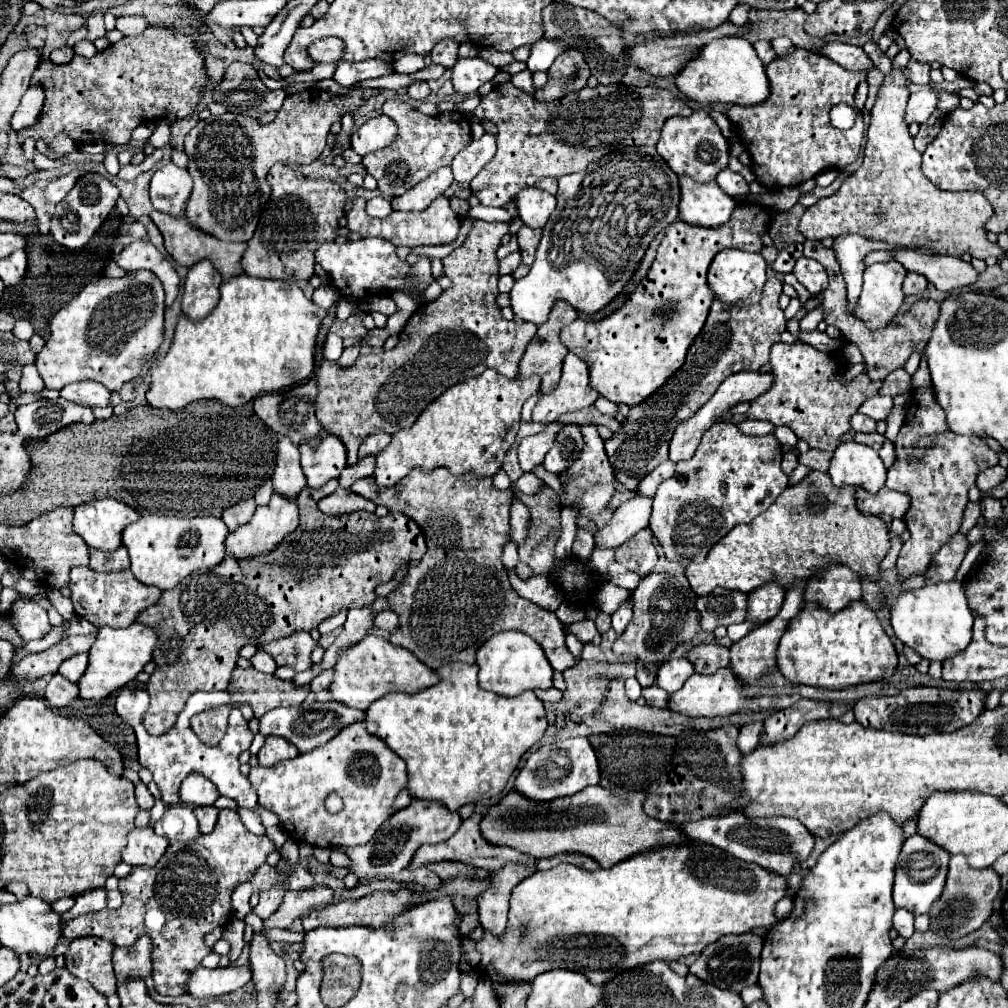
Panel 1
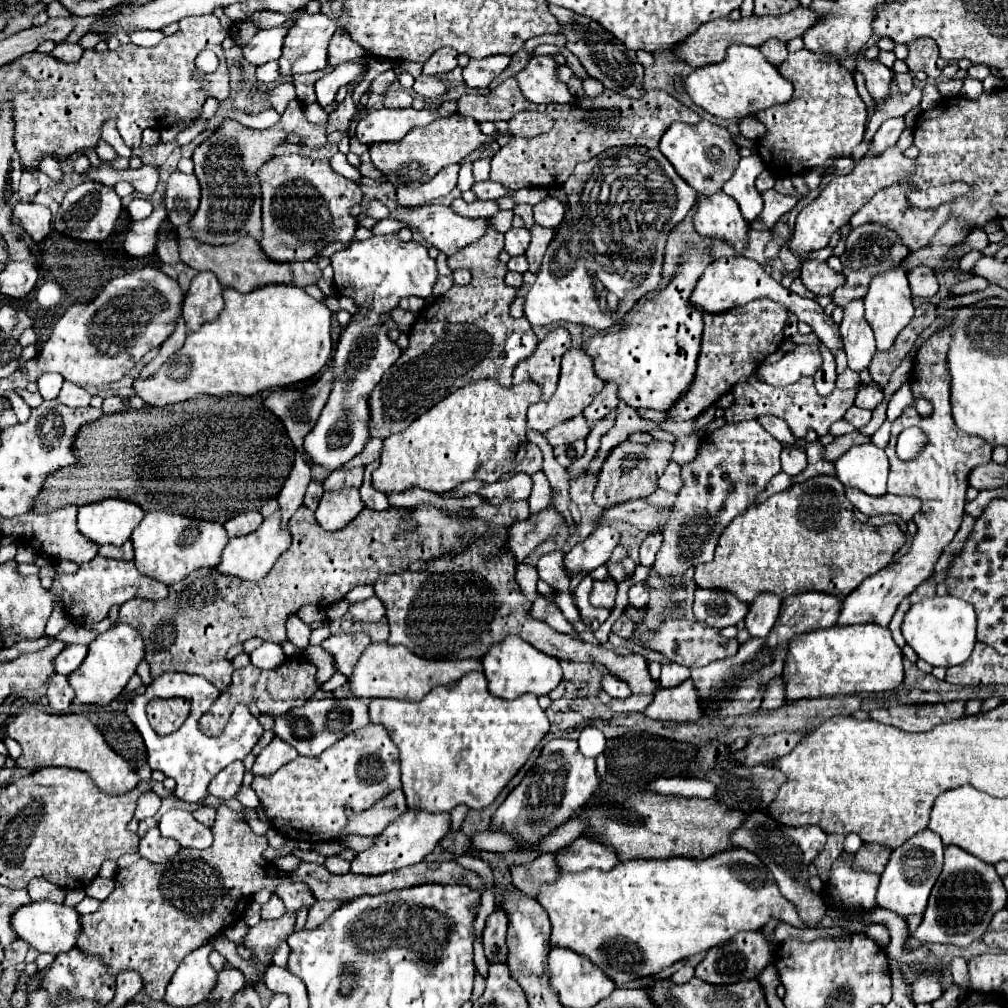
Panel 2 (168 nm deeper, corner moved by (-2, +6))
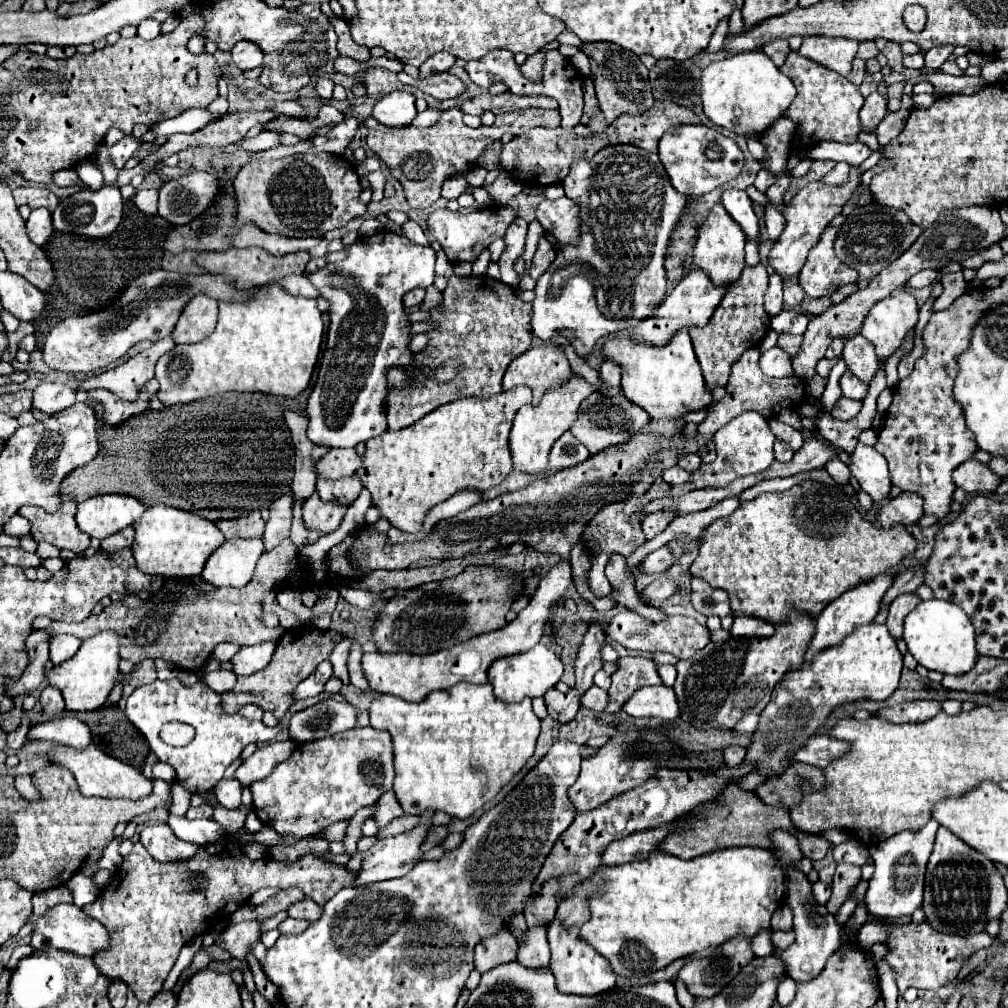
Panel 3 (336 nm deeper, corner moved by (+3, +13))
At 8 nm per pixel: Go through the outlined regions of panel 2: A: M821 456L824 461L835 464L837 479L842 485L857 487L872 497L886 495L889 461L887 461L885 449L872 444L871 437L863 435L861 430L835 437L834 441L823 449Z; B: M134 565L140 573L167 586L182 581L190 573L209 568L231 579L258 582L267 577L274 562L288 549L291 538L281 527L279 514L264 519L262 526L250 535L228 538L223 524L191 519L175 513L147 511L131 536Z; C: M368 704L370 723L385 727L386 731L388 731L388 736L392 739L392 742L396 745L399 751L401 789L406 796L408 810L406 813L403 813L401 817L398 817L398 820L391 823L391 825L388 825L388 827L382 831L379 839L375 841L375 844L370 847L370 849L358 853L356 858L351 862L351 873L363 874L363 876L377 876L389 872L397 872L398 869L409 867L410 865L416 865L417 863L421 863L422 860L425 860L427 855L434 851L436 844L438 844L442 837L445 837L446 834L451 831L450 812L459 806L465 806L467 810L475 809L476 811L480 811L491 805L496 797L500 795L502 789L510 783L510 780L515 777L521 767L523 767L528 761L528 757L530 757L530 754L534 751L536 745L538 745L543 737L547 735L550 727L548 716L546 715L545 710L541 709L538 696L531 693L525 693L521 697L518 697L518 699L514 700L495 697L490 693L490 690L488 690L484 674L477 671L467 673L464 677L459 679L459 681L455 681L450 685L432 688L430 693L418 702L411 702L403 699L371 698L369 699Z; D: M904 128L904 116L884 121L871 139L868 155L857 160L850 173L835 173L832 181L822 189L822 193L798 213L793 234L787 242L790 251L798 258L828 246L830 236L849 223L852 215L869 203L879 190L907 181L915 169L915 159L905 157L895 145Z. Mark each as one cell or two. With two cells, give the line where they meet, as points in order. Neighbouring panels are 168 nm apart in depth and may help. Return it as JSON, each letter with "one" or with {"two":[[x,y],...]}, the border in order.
{"A":{"two":[[870,442],[855,444],[846,450],[835,463]]},"B":{"two":[[229,538],[220,554],[213,570]]},"C":{"two":[[408,810],[429,812],[449,812]]},"D":{"two":[[894,145],[892,144],[878,156],[868,156]]}}

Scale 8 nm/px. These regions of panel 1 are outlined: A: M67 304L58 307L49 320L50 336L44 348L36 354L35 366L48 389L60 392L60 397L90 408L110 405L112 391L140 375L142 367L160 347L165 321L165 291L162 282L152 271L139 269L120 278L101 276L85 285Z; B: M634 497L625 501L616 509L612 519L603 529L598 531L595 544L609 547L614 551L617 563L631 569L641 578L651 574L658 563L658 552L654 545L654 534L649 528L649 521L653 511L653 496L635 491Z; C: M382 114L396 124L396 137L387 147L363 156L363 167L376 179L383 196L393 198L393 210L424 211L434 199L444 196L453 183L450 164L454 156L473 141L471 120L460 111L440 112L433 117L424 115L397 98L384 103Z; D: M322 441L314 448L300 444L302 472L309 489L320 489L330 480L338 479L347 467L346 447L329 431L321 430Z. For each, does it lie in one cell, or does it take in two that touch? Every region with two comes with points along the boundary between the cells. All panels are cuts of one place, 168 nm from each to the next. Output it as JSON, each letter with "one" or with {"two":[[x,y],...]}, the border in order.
{"A":{"two":[[59,391],[70,382],[91,379],[101,382],[111,392]]},"B":{"two":[[648,527],[645,526],[638,530],[612,549]]},"C":{"two":[[449,166],[441,166],[402,194],[392,197]]},"D":"one"}

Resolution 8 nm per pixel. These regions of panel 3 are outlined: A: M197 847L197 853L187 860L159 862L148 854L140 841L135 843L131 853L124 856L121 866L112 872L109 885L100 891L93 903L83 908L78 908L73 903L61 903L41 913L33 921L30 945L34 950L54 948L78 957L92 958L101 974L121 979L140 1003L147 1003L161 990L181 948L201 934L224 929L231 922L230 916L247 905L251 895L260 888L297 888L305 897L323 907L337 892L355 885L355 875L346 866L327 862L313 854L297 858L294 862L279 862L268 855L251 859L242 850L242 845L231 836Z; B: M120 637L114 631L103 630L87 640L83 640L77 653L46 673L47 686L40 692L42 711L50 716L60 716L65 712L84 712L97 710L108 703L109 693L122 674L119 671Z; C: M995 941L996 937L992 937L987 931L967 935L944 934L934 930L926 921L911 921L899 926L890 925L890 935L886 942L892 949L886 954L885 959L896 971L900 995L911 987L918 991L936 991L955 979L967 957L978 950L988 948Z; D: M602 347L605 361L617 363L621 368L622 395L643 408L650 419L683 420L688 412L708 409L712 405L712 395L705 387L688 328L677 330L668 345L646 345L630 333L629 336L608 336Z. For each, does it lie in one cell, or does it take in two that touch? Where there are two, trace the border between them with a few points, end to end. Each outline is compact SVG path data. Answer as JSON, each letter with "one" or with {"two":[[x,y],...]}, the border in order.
{"A":{"two":[[81,909],[105,928],[109,939],[108,945],[96,952],[92,957]]},"B":{"two":[[49,685],[54,685],[60,691],[66,711]]},"C":"one","D":"one"}

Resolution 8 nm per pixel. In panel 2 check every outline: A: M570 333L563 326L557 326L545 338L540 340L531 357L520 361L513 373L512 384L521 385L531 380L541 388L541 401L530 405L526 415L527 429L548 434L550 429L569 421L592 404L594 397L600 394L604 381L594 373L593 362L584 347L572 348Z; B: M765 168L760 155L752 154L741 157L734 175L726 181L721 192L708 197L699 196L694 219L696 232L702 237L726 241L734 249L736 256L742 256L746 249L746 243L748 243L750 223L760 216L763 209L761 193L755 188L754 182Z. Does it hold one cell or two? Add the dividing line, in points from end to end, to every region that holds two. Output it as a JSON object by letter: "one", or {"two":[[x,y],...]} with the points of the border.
{"A":{"two":[[571,347],[560,359],[558,380],[553,392],[546,400],[541,401]]},"B":{"two":[[721,192],[723,191],[737,204],[741,216],[749,224]]}}

